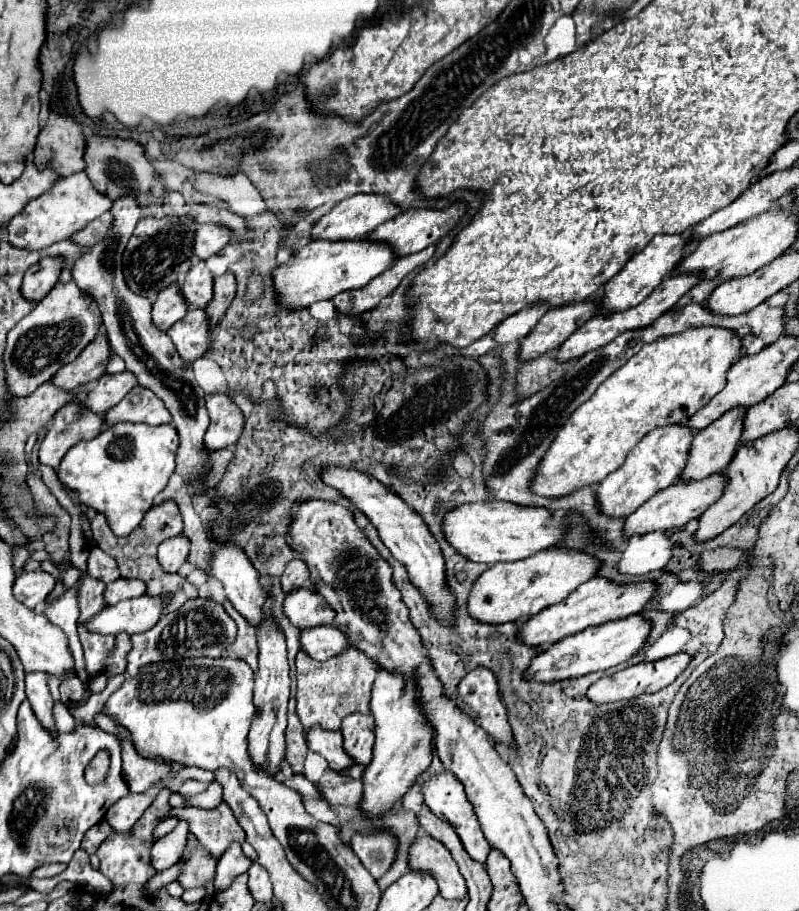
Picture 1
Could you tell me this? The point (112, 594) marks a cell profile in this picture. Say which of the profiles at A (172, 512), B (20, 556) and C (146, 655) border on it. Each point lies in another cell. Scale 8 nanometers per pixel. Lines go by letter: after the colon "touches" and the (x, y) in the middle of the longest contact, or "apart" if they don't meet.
A: touches (136, 578)
B: apart
C: apart

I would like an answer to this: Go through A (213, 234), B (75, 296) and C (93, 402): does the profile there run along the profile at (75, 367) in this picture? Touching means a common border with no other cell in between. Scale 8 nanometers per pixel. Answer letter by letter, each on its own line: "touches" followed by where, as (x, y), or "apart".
A: apart
B: touches (77, 355)
C: touches (97, 379)

